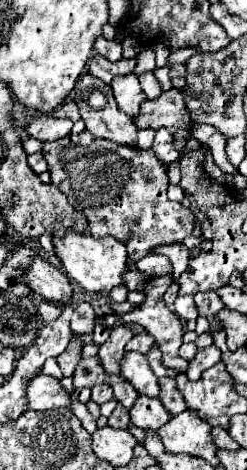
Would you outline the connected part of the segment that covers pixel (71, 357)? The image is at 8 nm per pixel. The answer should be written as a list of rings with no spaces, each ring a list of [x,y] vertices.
[[[71,334],[71,344],[69,344],[69,348],[67,348],[63,354],[57,356],[57,362],[59,362],[59,368],[61,368],[63,376],[71,376],[71,374],[73,374],[73,370],[75,370],[79,358],[81,358],[79,354],[81,354],[81,348],[83,348],[83,346],[85,346],[83,336]]]

